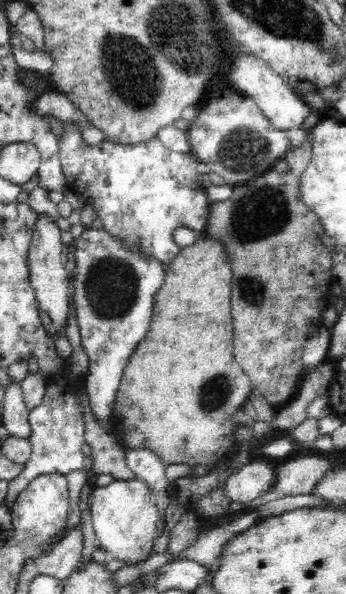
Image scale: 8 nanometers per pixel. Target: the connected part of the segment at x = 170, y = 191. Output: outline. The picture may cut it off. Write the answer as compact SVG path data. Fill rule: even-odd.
M76 122L64 125L66 132L60 137L59 157L69 189L77 192L82 200L85 200L85 204L93 206L98 219L102 221L103 228L116 238L120 238L125 246L141 246L145 254L167 265L176 258L181 249L174 241L176 228L183 226L194 232L204 233L211 203L205 189L198 188L196 176L199 173L196 167L199 161L192 154L166 148L157 136L148 139L148 142L138 142L134 145L103 140L96 146L90 146L80 138Z

